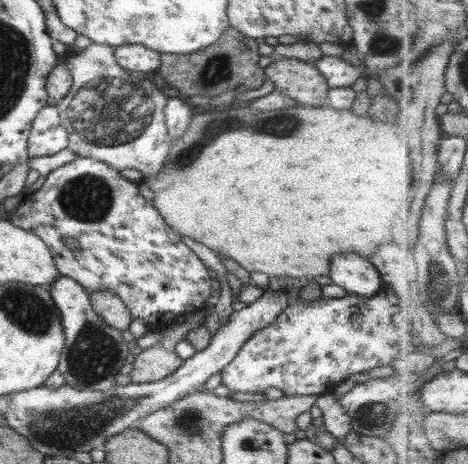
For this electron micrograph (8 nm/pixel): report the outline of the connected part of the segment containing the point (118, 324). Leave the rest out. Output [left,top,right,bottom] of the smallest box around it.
[88,290,131,330]

